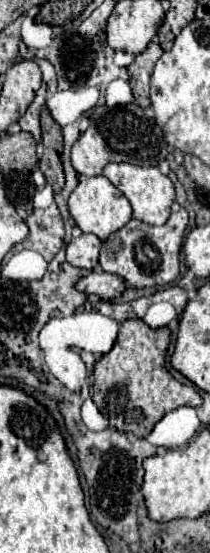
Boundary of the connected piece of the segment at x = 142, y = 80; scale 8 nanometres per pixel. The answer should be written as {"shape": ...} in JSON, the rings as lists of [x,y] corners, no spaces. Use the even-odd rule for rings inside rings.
{"shape":[[[150,42],[148,48],[134,58],[134,62],[128,66],[130,74],[130,88],[134,94],[134,102],[140,104],[142,108],[150,106],[150,92],[148,92],[148,82],[154,64],[162,56],[162,48],[158,42]]]}

